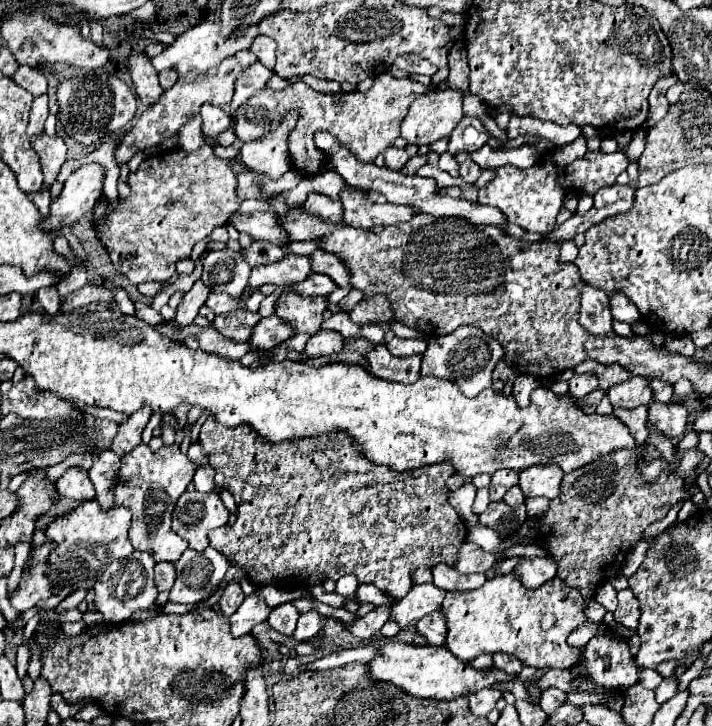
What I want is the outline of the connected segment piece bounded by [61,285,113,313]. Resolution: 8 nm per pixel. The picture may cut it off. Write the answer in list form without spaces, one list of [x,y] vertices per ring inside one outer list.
[[[85,285],[73,293],[69,293],[63,301],[61,301],[61,311],[75,311],[83,305],[89,303],[109,303],[113,299],[113,295],[105,289],[105,287],[93,287],[93,285]]]

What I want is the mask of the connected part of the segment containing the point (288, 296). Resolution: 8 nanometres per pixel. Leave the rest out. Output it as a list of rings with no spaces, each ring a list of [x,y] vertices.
[[[285,291],[277,303],[277,317],[291,323],[297,333],[317,333],[323,321],[323,311],[327,309],[327,297],[301,297],[297,293]]]

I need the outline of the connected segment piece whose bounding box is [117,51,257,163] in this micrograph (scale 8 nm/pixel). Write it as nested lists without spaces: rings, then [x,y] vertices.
[[[241,51],[229,59],[223,59],[215,69],[207,69],[207,73],[187,73],[183,77],[177,79],[177,83],[167,89],[163,93],[163,97],[151,105],[135,123],[135,127],[131,127],[125,133],[125,139],[121,143],[121,147],[117,149],[117,161],[119,163],[127,163],[131,159],[131,155],[137,149],[149,149],[159,145],[161,141],[169,139],[173,133],[177,133],[181,129],[181,125],[185,125],[191,117],[199,115],[199,109],[203,103],[211,103],[211,105],[219,105],[219,107],[227,107],[231,103],[233,97],[233,83],[235,79],[243,73],[243,69],[247,69],[255,59],[255,53],[251,51]]]

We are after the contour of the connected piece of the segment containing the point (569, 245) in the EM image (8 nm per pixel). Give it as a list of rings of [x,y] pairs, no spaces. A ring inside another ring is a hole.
[[[567,241],[561,245],[561,253],[559,253],[559,259],[561,261],[567,261],[567,263],[573,263],[577,257],[577,247],[573,241]]]

